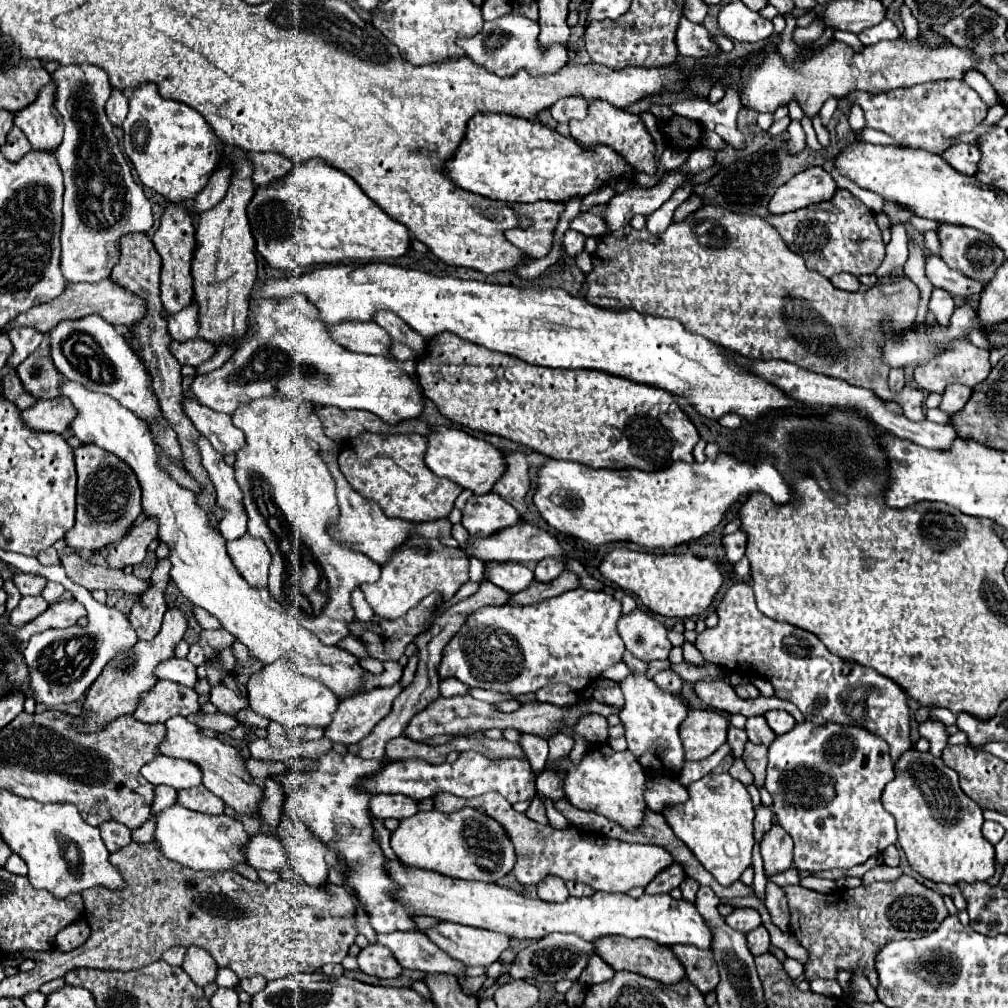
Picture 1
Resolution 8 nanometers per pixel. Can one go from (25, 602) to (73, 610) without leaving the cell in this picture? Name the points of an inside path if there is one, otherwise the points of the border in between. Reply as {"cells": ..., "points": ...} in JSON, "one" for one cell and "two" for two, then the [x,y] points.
{"cells":"two","points":[[16,627],[23,627],[30,623],[30,621],[33,621],[38,615],[44,613],[49,605]]}

